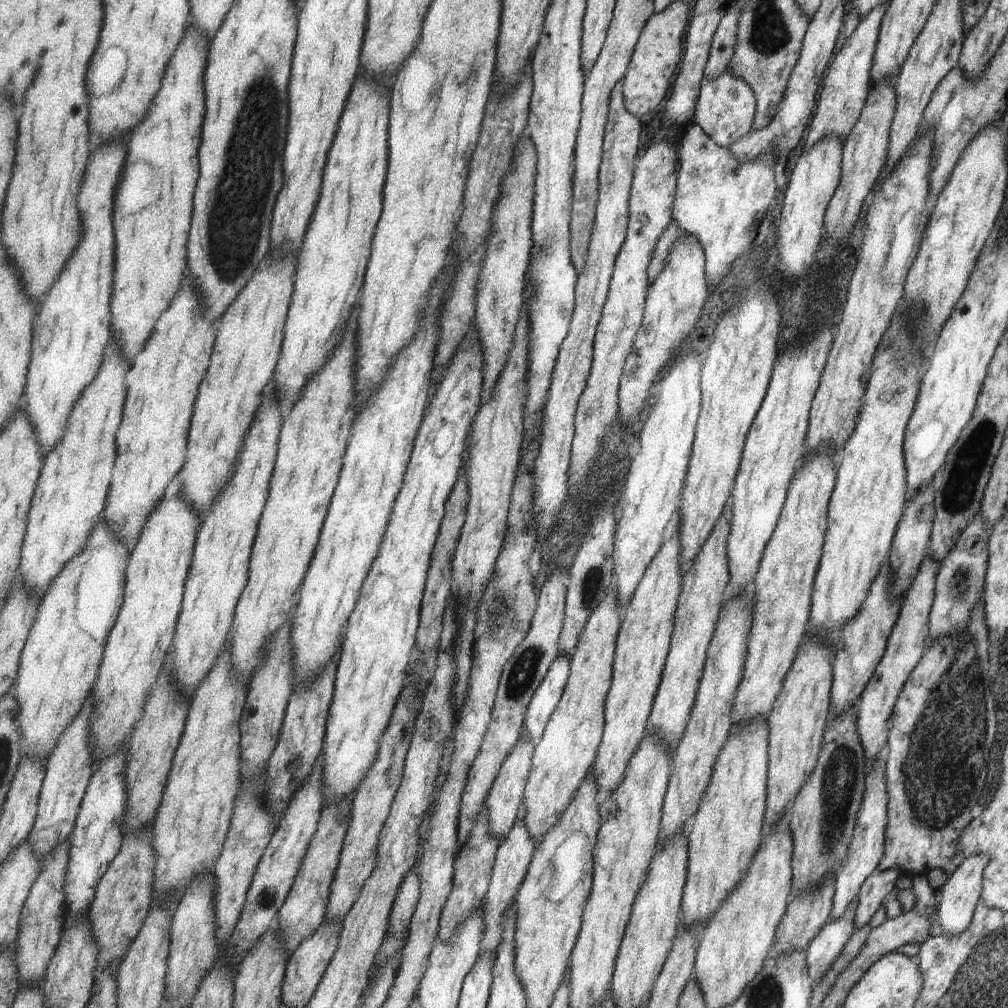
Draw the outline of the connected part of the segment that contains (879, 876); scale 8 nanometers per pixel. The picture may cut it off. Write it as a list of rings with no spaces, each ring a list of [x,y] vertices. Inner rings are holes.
[[[897,869],[873,871],[863,881],[855,898],[856,905],[852,916],[855,931],[867,925],[875,911],[890,898],[898,887],[897,880],[900,874]]]

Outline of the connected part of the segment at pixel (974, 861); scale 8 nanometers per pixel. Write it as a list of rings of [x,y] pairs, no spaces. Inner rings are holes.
[[[979,853],[965,857],[961,864],[946,878],[943,886],[939,888],[935,922],[941,926],[941,934],[948,937],[959,934],[970,923],[974,906],[980,898],[982,870],[988,862],[989,855],[986,854]]]

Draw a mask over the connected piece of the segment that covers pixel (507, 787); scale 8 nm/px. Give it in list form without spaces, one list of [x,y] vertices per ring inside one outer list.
[[[522,736],[516,748],[512,750],[507,761],[500,770],[499,776],[493,783],[492,790],[488,798],[487,814],[489,819],[488,826],[489,832],[494,839],[498,842],[500,847],[516,825],[516,820],[520,812],[520,808],[524,804],[524,794],[528,783],[529,773],[533,768],[533,755],[535,752],[535,743],[523,739]]]

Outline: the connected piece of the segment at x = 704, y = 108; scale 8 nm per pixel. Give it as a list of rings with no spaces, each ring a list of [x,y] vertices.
[[[723,72],[712,81],[701,81],[701,94],[696,106],[694,122],[717,146],[728,147],[752,128],[756,116],[755,92],[736,75]]]

